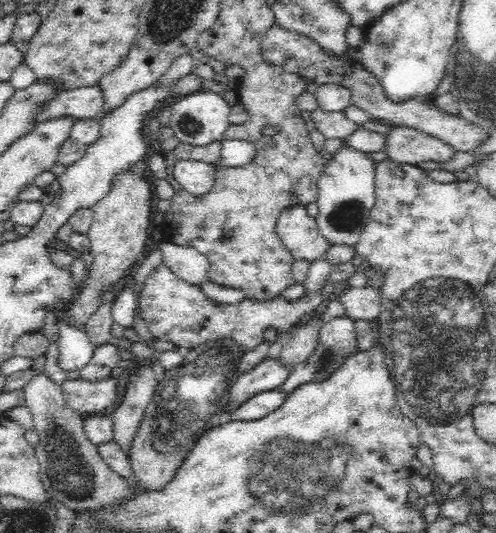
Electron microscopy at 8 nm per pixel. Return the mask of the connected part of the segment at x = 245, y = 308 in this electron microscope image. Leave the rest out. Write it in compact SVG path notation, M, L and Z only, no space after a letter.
M164 262L148 274L141 285L136 298L134 317L145 323L147 330L165 342L190 351L208 340L233 340L241 354L253 350L264 341L264 330L274 328L281 332L289 331L300 322L313 315L313 311L325 300L333 299L337 283L343 283L355 274L356 266L351 262L334 265L329 278L321 290L306 292L296 300L284 297L267 298L267 300L242 300L237 304L219 304L201 290L178 276Z

